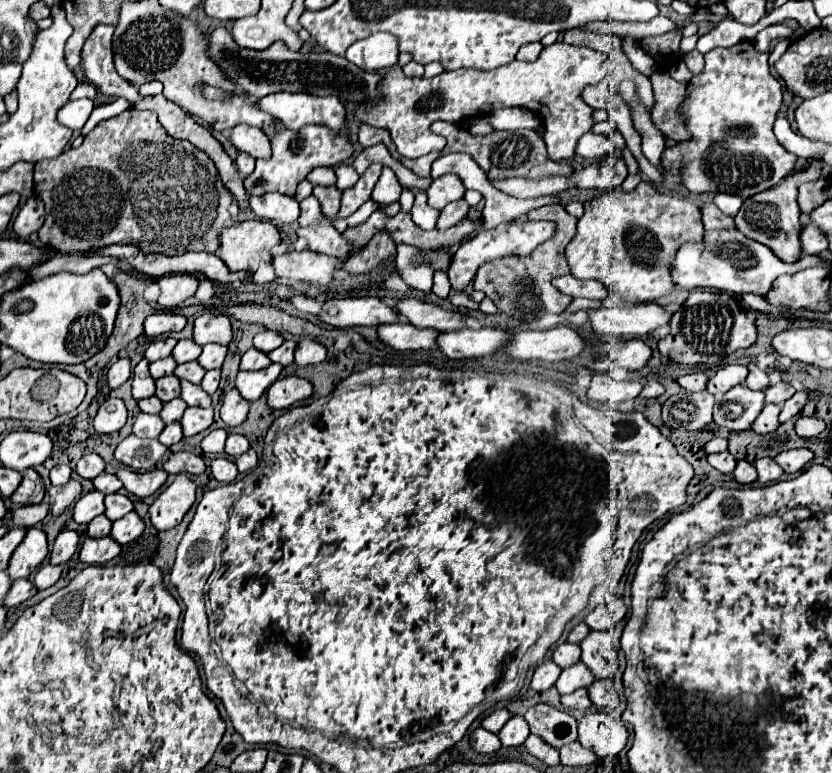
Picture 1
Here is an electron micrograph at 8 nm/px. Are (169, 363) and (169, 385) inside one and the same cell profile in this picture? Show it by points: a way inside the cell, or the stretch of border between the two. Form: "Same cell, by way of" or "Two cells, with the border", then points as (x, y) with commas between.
Two cells, with the border (155, 381), (158, 378), (163, 378), (164, 376), (169, 376), (170, 374), (174, 373)

